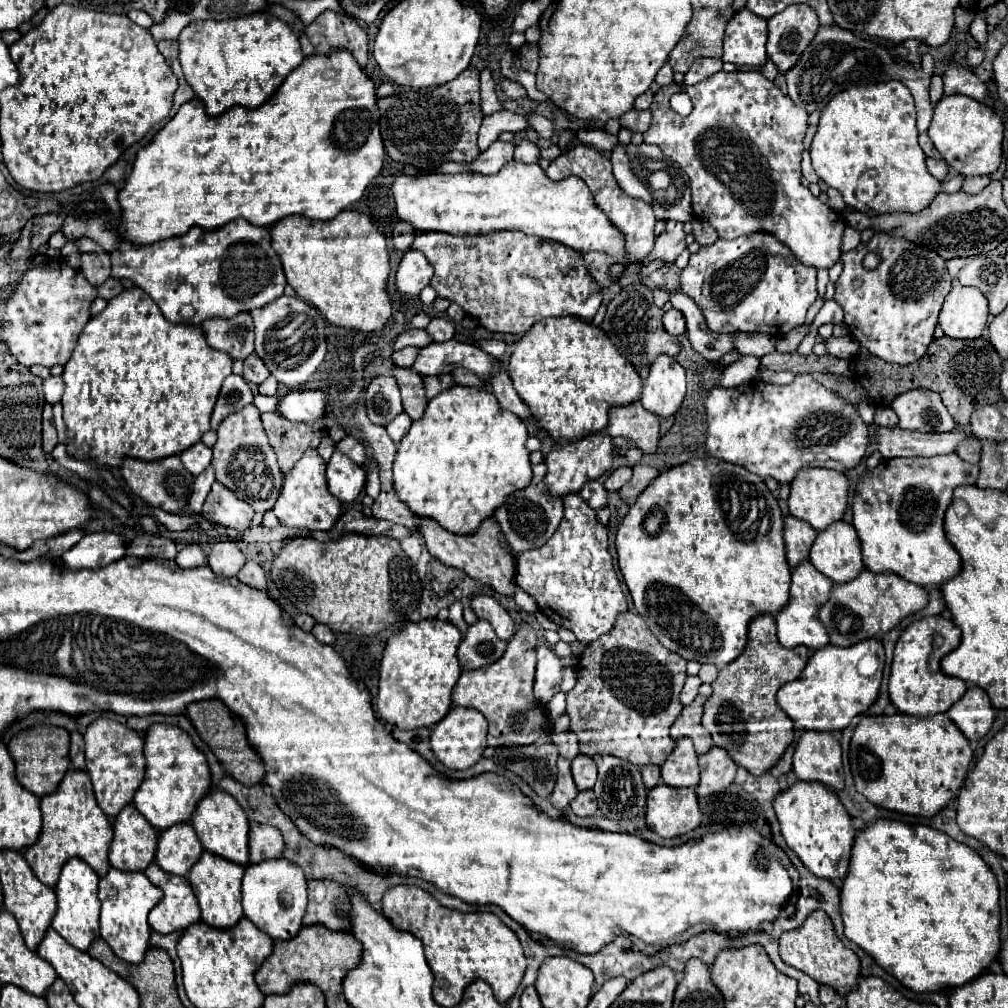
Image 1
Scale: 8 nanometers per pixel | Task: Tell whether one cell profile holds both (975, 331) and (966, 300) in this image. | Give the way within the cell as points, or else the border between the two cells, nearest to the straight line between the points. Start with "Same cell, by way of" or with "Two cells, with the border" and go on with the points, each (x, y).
Same cell, by way of (970, 316)

